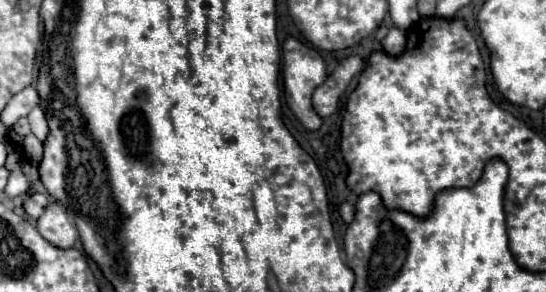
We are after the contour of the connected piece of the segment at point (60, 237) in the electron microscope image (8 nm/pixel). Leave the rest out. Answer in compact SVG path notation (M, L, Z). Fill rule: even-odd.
M49 203L45 207L43 215L37 219L37 229L49 243L61 249L73 247L73 243L77 241L77 229L59 203Z

